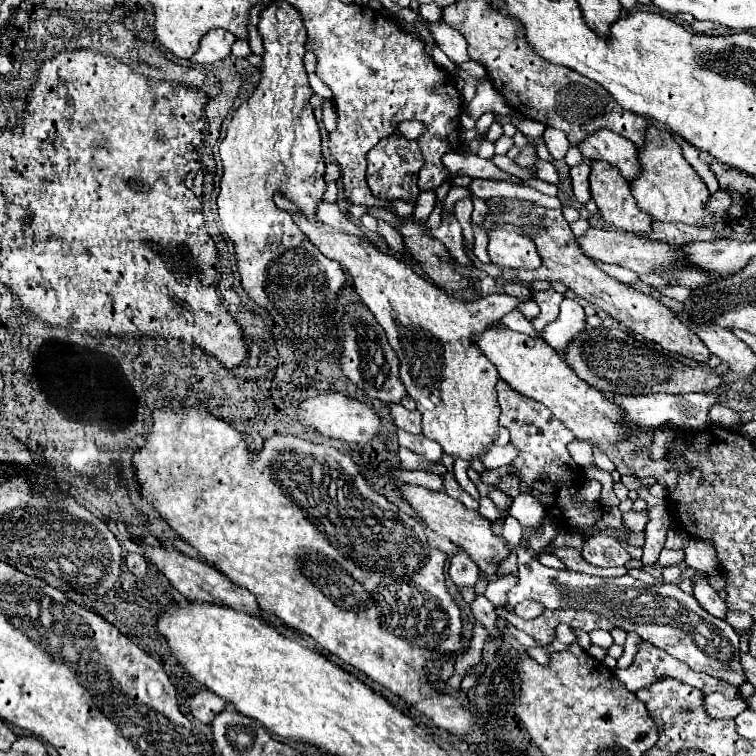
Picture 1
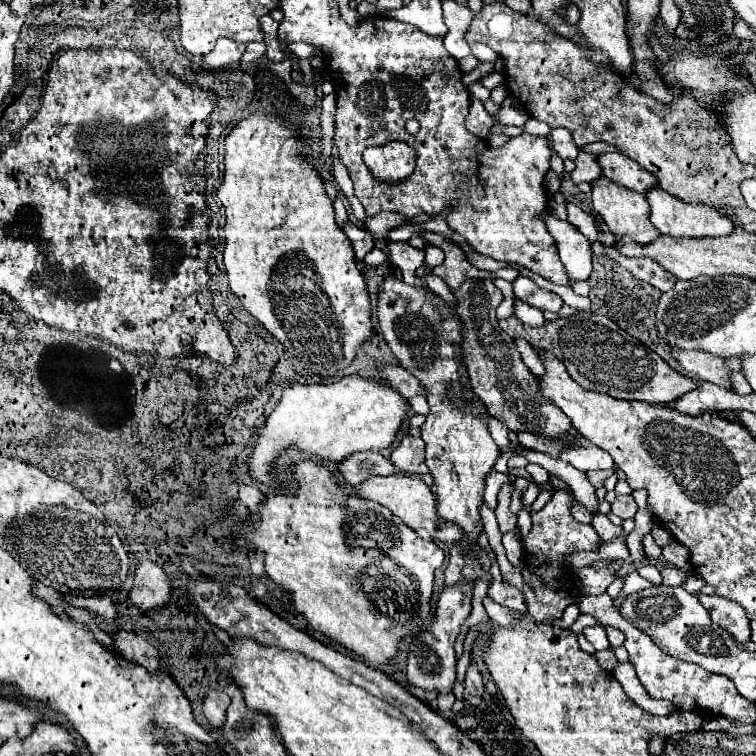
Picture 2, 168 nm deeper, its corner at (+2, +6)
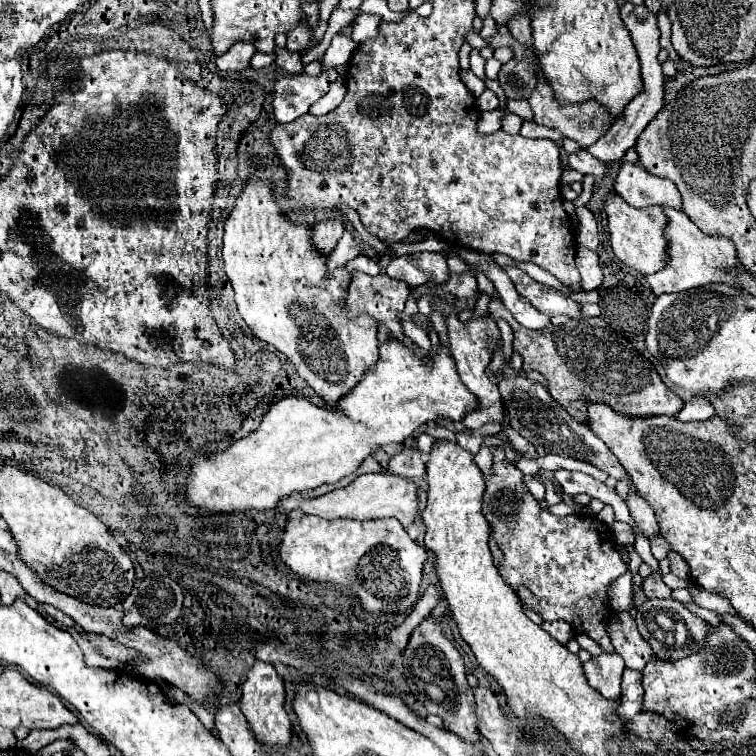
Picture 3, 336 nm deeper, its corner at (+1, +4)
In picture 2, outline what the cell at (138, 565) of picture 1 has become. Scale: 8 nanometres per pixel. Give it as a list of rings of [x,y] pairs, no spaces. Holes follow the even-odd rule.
[[[150,560],[138,564],[134,574],[134,586],[130,590],[130,602],[140,610],[164,606],[170,600],[172,586],[160,566]]]

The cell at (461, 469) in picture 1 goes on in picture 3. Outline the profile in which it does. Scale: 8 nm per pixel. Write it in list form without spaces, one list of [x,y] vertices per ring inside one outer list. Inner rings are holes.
[[[559,620],[559,622],[543,622],[543,628],[557,640],[557,642],[567,642],[573,636],[573,630],[567,622]]]

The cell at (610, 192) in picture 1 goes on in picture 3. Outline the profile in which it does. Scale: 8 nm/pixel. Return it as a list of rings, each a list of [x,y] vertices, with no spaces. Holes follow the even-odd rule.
[[[611,196],[605,202],[605,212],[609,220],[611,248],[623,264],[641,274],[659,272],[667,264],[667,238],[663,234],[667,226],[667,216],[659,206],[631,208],[621,196]]]

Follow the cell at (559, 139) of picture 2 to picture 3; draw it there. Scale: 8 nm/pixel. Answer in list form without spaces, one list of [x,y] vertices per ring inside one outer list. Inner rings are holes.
[[[581,150],[577,154],[569,156],[569,164],[573,170],[581,172],[581,174],[589,174],[593,176],[597,182],[603,180],[609,174],[609,166],[601,160],[597,160],[593,154],[589,154],[587,150]]]

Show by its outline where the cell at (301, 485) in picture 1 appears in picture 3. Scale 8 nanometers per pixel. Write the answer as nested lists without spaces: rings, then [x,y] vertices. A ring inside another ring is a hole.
[[[319,516],[289,518],[287,530],[281,536],[279,554],[281,560],[301,578],[349,586],[351,592],[361,598],[361,606],[369,612],[409,612],[413,604],[419,600],[421,568],[423,562],[427,560],[427,550],[415,544],[395,518],[365,520],[365,522],[349,518],[323,520]]]

